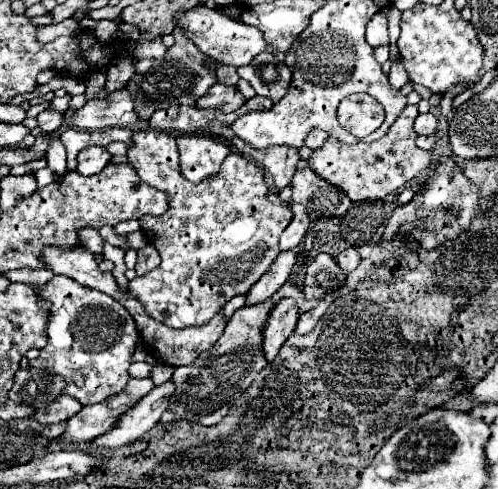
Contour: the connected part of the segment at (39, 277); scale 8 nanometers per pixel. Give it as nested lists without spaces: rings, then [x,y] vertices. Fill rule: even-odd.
[[[23,267],[23,271],[7,271],[5,275],[11,281],[19,281],[19,283],[27,283],[27,285],[43,285],[47,283],[53,273],[49,269],[31,269],[31,267]]]

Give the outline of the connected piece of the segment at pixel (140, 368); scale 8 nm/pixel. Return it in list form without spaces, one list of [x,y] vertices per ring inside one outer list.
[[[136,362],[133,363],[131,367],[129,367],[129,374],[131,375],[132,378],[133,377],[145,378],[145,377],[149,377],[153,368],[154,367],[152,365],[149,365],[146,362]]]

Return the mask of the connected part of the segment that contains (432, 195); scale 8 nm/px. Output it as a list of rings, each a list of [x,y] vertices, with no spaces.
[[[443,159],[437,171],[429,177],[427,189],[417,191],[407,205],[399,205],[383,233],[383,241],[393,241],[395,237],[411,237],[423,249],[431,251],[445,241],[457,239],[463,229],[467,229],[479,209],[479,189],[455,167],[453,161]]]

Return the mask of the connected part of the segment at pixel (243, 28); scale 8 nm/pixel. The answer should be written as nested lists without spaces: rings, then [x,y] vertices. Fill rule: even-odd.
[[[197,5],[185,13],[175,15],[177,23],[185,29],[185,35],[211,59],[223,63],[223,65],[247,65],[255,55],[267,49],[267,43],[263,39],[263,33],[259,33],[255,27],[245,25],[243,21],[235,21],[225,17],[223,13],[209,9],[205,5]]]

